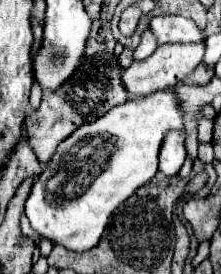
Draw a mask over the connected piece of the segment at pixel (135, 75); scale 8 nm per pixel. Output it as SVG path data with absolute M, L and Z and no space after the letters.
M177 43L177 45L161 45L155 49L155 53L143 61L131 63L121 75L125 89L129 95L149 95L161 89L171 89L183 81L185 75L189 75L201 61L203 61L205 45L203 43Z

